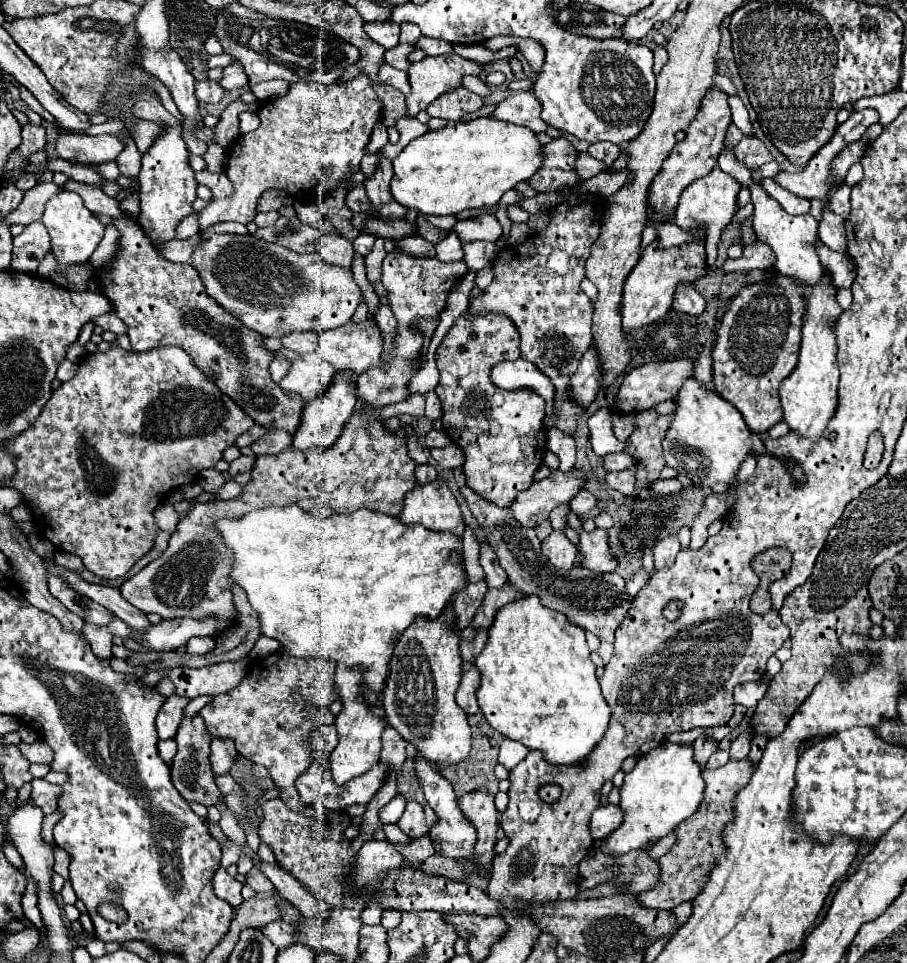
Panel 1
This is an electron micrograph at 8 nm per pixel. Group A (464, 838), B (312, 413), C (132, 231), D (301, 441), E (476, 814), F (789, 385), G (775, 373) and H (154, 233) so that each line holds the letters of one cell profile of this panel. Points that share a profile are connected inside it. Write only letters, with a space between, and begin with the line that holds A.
A
B D
C
E
F
G
H

